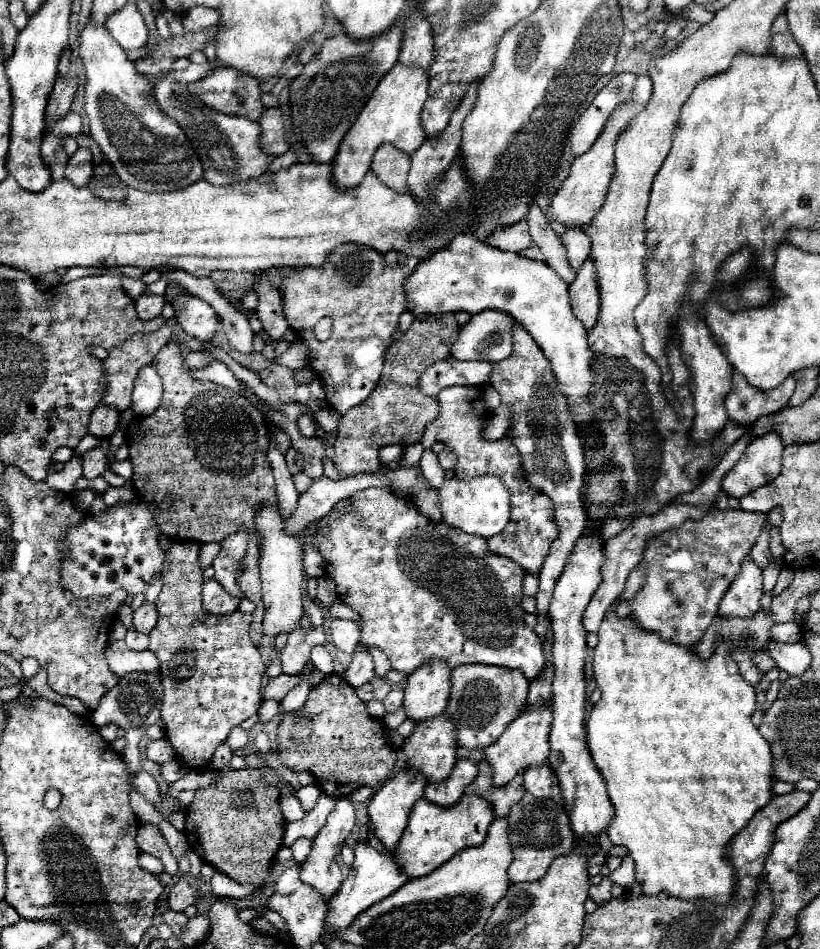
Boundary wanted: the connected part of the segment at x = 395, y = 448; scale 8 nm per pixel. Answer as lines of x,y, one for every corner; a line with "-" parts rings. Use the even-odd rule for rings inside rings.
387,445
387,447
383,447
381,453
379,453
379,461
381,461
381,463
399,461
401,453
403,453
403,445

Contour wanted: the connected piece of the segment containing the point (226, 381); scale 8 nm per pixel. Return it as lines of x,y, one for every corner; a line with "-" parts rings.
219,361
211,363
205,369
195,369
193,377
195,379
207,379
207,381
213,381
213,383
221,383
223,387
229,387
229,389
233,389
233,391
237,391
237,393
243,395
241,387
239,387
239,381
235,379
235,375
227,369
227,365
219,363

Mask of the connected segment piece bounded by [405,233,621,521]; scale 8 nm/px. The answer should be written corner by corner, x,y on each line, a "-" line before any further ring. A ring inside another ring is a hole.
465,233
457,235
449,247
439,249
433,257
421,261
413,275
407,279
405,293
409,297
409,311
413,315
439,315
459,311
479,313
483,309
499,309
513,315
513,319
517,319
525,327
525,331
537,341
545,357
551,361
559,387
569,401
573,421
587,433
587,443
591,447
587,457
587,515
595,521
611,517
609,505
621,499
619,471
611,465
603,465
599,449
595,447
595,433
591,433
593,409
587,403
587,395
593,383
589,367
589,359
593,353
587,345
587,331
583,323
571,311
567,283
563,283
563,279
555,271
551,271
551,267
547,267
547,263
543,261
533,261
523,255
501,251

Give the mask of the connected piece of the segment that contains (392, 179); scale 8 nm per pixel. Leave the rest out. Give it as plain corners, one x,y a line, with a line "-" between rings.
383,143
373,157
371,169
375,171
375,175
389,185
395,191
405,191
407,189
407,173
409,173
409,165
411,165
411,155
407,155
405,151
399,151
395,145
391,143

